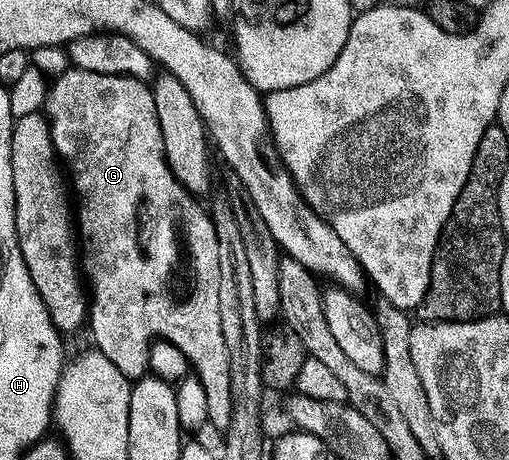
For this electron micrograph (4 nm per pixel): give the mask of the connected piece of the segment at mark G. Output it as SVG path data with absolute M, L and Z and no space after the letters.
M68 68L64 74L58 75L50 83L45 103L45 117L51 129L51 140L56 155L62 165L67 165L71 178L75 181L75 198L79 201L79 218L77 214L77 234L81 239L81 266L85 271L86 281L89 283L89 327L95 337L94 349L100 350L109 358L110 363L117 366L117 372L125 377L136 380L148 373L148 347L153 336L171 342L184 353L194 376L199 378L205 388L207 421L214 429L223 432L231 423L231 413L234 411L233 392L230 390L230 358L226 350L225 338L221 332L220 309L217 304L218 292L218 254L217 236L214 234L214 224L208 211L194 206L182 186L175 181L171 170L167 167L161 128L157 124L157 112L153 104L150 87L142 81L129 78L126 74L102 74Z

